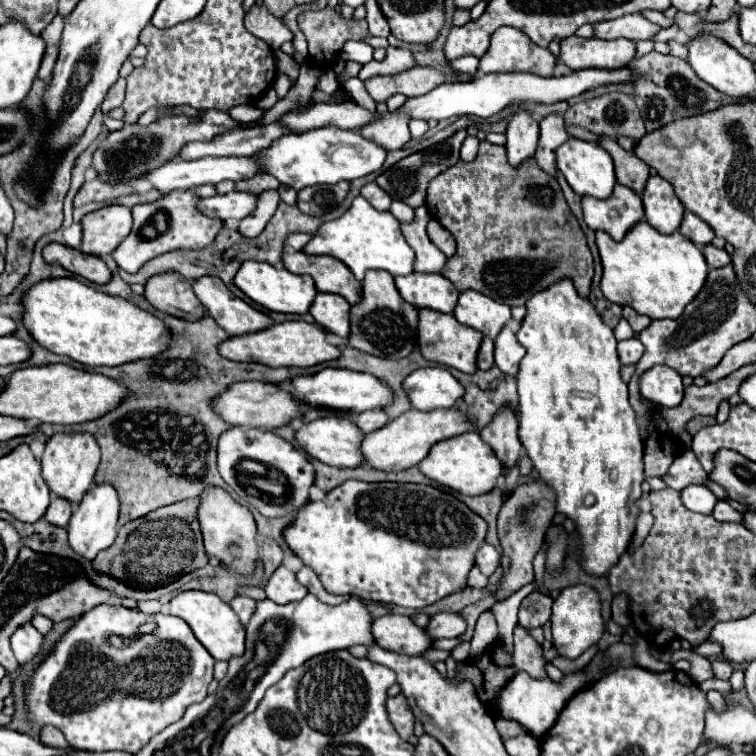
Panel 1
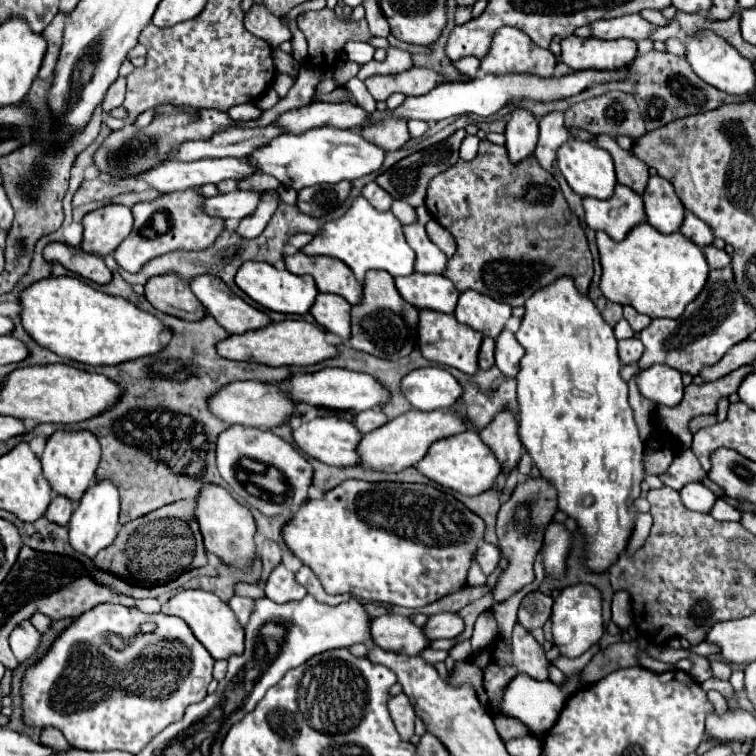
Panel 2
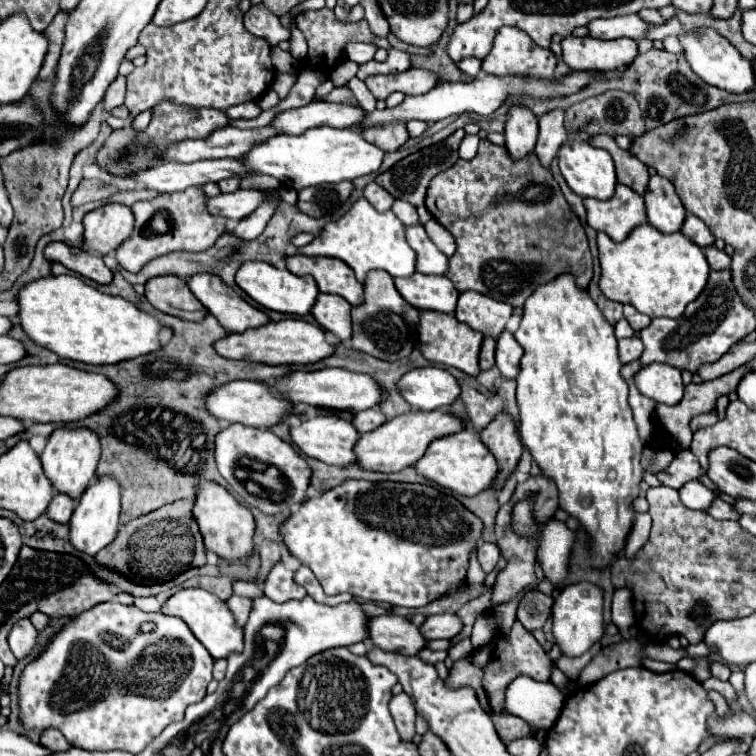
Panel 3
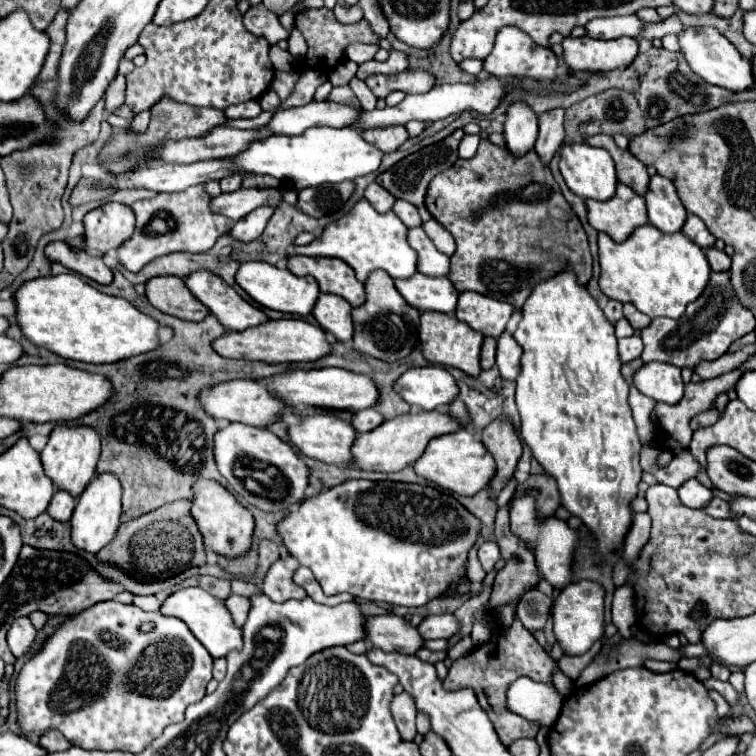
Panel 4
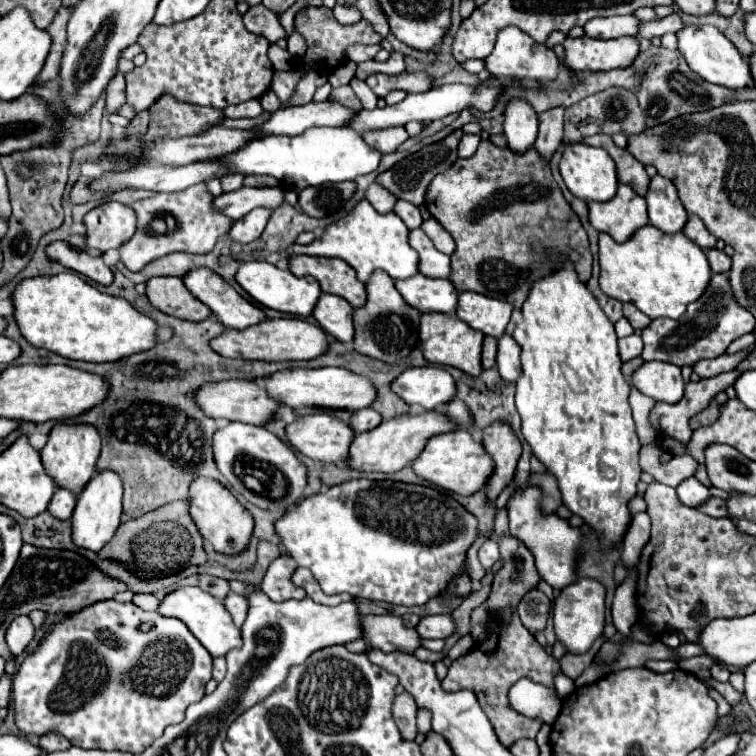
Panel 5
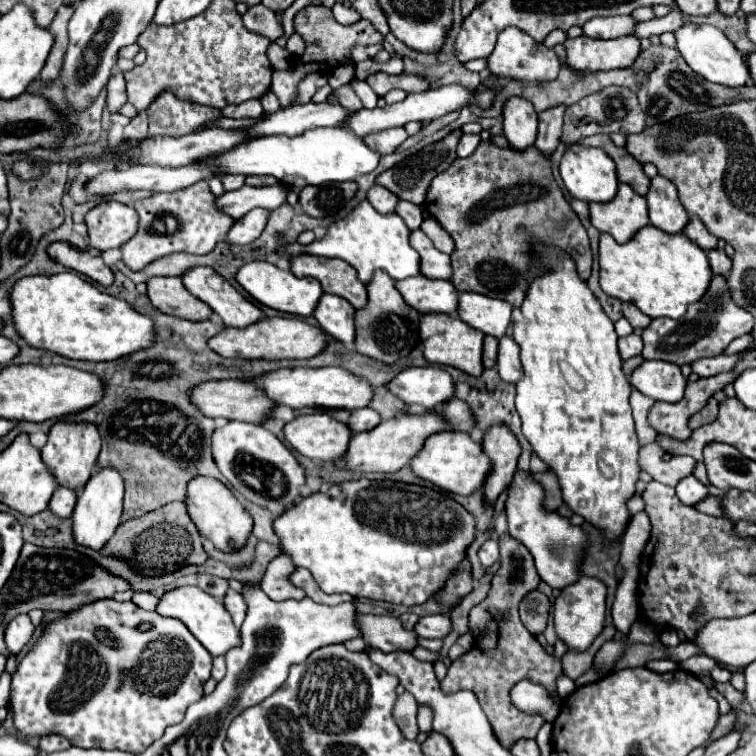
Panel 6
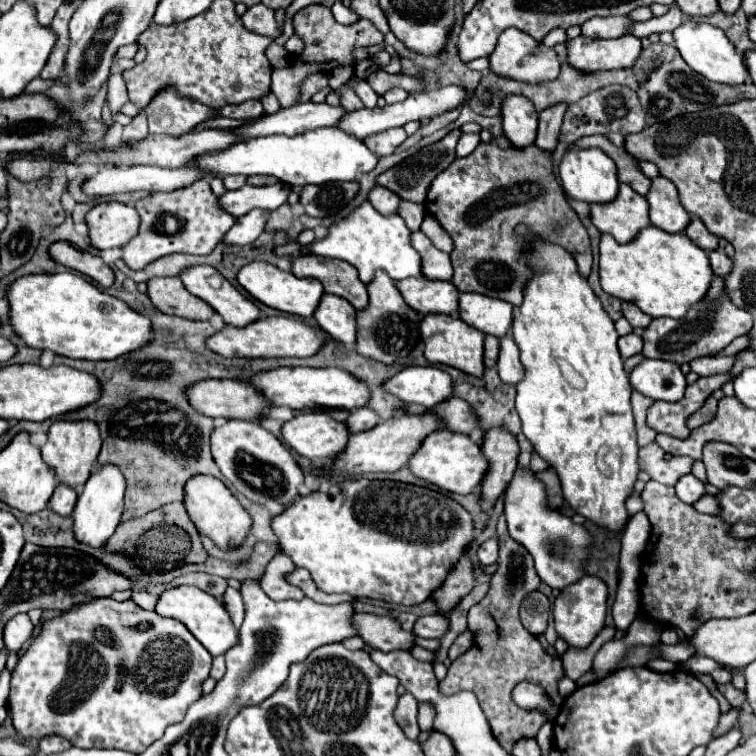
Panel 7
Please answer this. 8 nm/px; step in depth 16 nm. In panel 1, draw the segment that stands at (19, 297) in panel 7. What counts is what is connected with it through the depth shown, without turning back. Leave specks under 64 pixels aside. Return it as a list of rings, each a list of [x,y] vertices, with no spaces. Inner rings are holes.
[[[56,278],[56,280],[42,280],[32,286],[24,294],[24,326],[34,336],[38,344],[48,348],[54,354],[68,356],[84,366],[120,366],[144,358],[154,358],[168,350],[170,342],[162,342],[162,336],[170,334],[166,324],[156,318],[154,314],[138,308],[136,304],[120,298],[104,294],[76,278]]]

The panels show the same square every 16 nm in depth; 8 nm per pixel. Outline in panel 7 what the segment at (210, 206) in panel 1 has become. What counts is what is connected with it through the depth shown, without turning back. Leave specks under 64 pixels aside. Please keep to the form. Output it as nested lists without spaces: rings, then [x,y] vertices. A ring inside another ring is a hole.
[[[280,182],[274,186],[242,186],[240,190],[226,192],[218,198],[218,204],[224,212],[232,214],[234,218],[240,218],[248,214],[254,208],[262,210],[276,210],[282,206],[288,198],[288,188],[284,188]]]

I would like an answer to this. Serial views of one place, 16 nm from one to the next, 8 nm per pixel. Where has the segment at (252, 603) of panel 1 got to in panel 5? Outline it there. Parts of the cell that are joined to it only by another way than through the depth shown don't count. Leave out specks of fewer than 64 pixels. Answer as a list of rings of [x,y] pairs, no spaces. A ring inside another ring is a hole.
[[[230,592],[228,598],[224,600],[224,604],[226,604],[228,612],[232,614],[234,624],[240,628],[244,624],[244,620],[246,620],[246,614],[248,614],[248,600],[244,596],[238,596],[238,594]]]

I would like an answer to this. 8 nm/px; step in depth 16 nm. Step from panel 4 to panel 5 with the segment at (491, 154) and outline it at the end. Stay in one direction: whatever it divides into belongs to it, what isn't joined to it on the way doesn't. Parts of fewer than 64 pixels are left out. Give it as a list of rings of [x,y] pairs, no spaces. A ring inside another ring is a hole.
[[[482,140],[472,158],[458,158],[456,164],[430,182],[426,208],[456,240],[450,280],[458,292],[472,290],[520,308],[532,284],[556,270],[554,262],[542,260],[542,254],[550,256],[548,252],[568,258],[580,282],[588,282],[592,274],[588,236],[562,192],[554,190],[550,166],[534,148],[516,156],[508,148],[498,148],[490,140]],[[560,218],[564,218],[566,230],[554,236],[548,224]]]

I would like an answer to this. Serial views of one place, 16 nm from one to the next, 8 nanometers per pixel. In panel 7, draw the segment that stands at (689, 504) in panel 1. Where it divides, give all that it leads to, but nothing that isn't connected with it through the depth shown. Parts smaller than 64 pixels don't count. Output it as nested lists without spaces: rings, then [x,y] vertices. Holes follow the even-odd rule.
[[[688,474],[682,480],[678,480],[676,494],[678,494],[678,498],[682,502],[694,504],[694,502],[698,502],[706,494],[706,488],[704,488],[704,484],[694,474]]]

